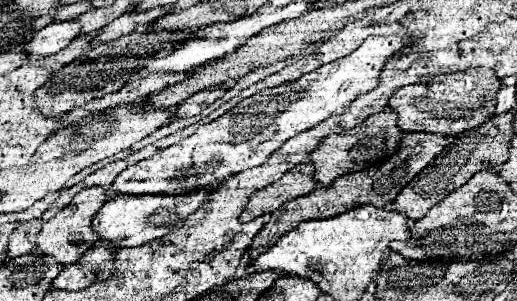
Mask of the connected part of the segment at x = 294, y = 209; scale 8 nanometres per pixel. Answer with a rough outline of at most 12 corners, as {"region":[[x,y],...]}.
{"region":[[406,133],[398,155],[284,203],[250,263],[302,221],[386,207],[448,143]]}

